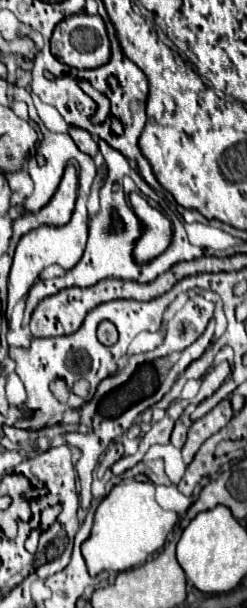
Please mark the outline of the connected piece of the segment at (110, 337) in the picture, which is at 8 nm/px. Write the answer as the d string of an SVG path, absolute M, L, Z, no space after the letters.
M102 322L98 326L98 340L104 344L104 346L112 346L116 340L118 340L118 332L116 332L116 326L112 322Z

